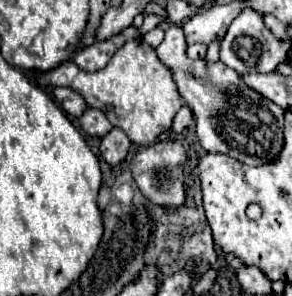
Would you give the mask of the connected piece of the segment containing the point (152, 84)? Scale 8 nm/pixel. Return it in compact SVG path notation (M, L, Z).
M142 37L124 43L112 55L108 65L100 71L88 73L76 67L74 63L62 63L62 65L72 67L58 67L56 71L42 75L40 81L46 85L68 85L74 91L78 91L86 99L88 107L104 111L108 121L114 127L120 127L128 135L128 139L142 149L152 145L162 131L170 129L174 115L184 105L182 97L178 95L176 83L172 81L170 69L166 69L158 61L154 49Z

